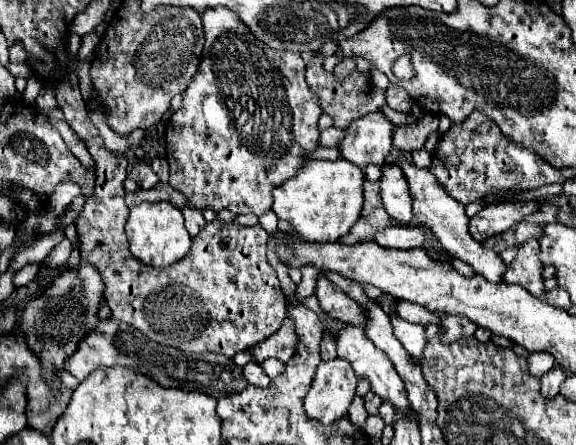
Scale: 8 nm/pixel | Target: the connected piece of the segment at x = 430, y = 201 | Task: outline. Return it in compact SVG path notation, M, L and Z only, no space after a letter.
M396 160L394 164L400 166L400 170L404 172L404 178L410 186L410 196L414 200L414 216L416 216L416 224L422 224L424 228L430 228L442 248L446 248L446 252L466 264L470 264L476 274L484 276L488 282L502 282L502 276L506 272L506 264L500 258L498 252L494 252L492 248L484 248L480 242L476 242L470 232L468 232L468 216L464 212L464 206L460 202L456 202L454 198L450 198L450 194L446 194L446 190L442 190L442 186L438 184L438 180L434 178L434 174L430 174L430 170L418 168L408 160Z

